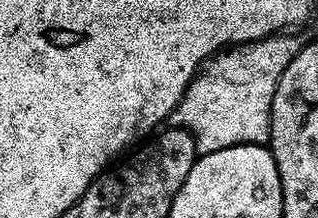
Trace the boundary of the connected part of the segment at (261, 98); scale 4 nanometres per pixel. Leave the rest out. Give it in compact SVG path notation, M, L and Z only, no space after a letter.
M291 33L271 34L257 42L243 42L241 46L230 46L226 50L208 59L200 73L193 78L188 91L182 96L174 111L175 125L191 132L196 141L197 155L218 152L222 148L230 148L238 144L267 143L272 133L272 105L274 92L278 88L278 80L282 80L282 72L286 72L286 64L294 60L301 48L301 39L291 38Z

